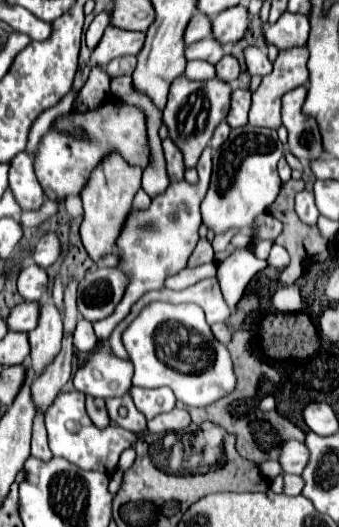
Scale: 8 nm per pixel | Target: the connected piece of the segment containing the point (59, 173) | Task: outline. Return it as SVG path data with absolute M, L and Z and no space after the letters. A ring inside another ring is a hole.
M107 99L93 111L85 113L65 113L59 119L53 121L51 129L41 137L37 153L35 153L35 175L51 201L63 201L69 195L81 195L83 187L89 181L91 171L111 153L119 153L131 167L139 165L141 169L147 169L151 163L151 149L149 149L149 137L147 137L147 115L143 109L135 105L125 105L115 99ZM73 127L83 127L91 141L79 141L73 137L67 137L65 131L71 131Z

